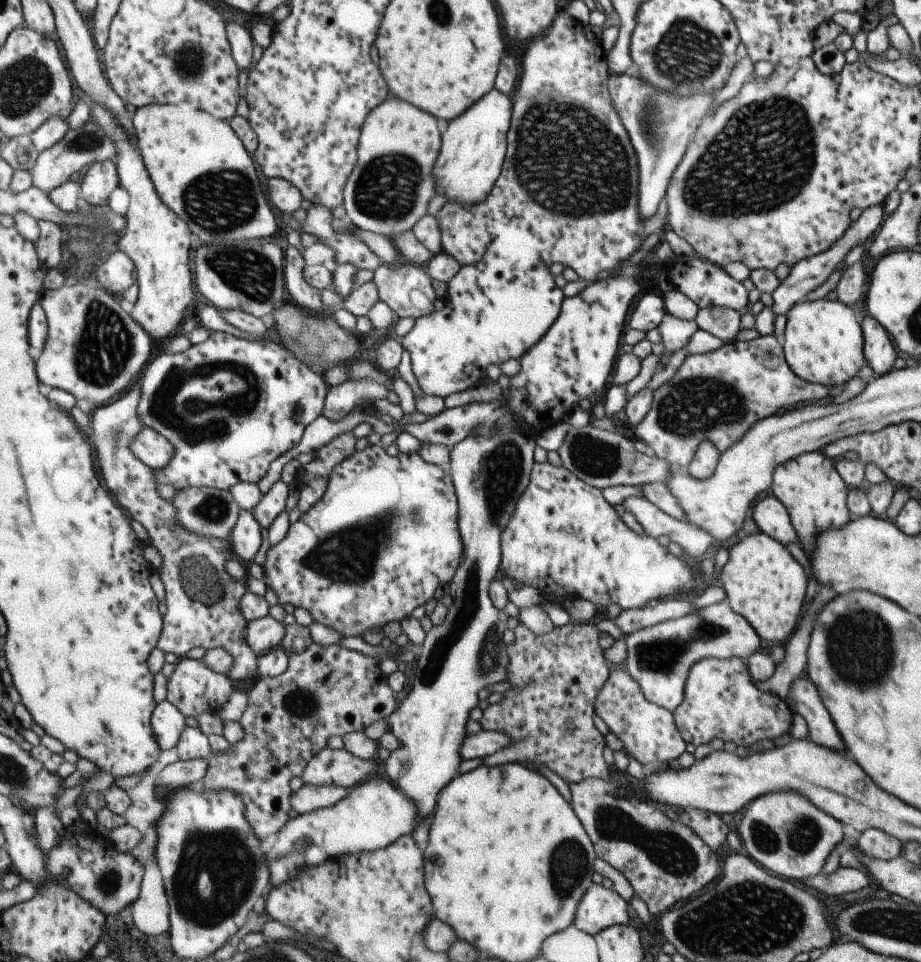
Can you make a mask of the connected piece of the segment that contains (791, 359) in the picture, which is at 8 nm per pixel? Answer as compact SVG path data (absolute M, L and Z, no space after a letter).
M809 300L808 301L799 301L795 303L787 312L785 313L785 329L783 331L783 346L782 346L782 357L785 359L787 366L791 369L791 372L795 376L801 376L805 382L810 382L811 384L820 384L821 386L827 386L827 388L832 389L842 389L843 385L846 384L851 378L857 375L859 368L864 360L862 352L862 332L859 328L859 322L855 320L855 314L851 307L843 306L841 302L836 300Z

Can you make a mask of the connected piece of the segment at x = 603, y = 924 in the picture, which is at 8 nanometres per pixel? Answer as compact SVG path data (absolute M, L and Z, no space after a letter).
M592 884L579 900L571 925L589 936L611 926L628 925L627 904L627 898L617 896L614 890Z

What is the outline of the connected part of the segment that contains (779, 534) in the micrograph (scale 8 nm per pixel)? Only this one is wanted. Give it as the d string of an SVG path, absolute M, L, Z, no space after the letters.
M765 496L762 500L757 500L751 507L751 518L762 532L787 546L789 543L799 546L795 530L791 526L786 508L773 496Z

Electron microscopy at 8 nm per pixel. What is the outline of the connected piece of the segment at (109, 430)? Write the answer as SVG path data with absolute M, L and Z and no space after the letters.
M136 379L132 388L115 400L106 405L92 407L89 413L89 427L85 431L89 436L93 432L93 447L95 448L95 460L99 462L101 476L107 490L117 499L117 504L126 513L129 519L136 520L145 529L151 546L159 554L159 566L155 572L163 584L165 593L165 613L162 615L162 629L156 647L163 654L171 653L178 660L185 657L191 647L199 646L206 650L219 647L223 648L227 654L233 658L233 666L226 674L231 682L237 682L241 678L257 678L257 656L247 646L245 642L245 627L247 621L243 618L239 610L239 601L247 590L244 580L237 580L227 574L224 564L233 558L231 544L228 538L211 538L207 536L197 536L195 532L187 532L177 524L175 518L175 508L171 506L171 500L163 500L157 494L157 482L153 482L153 469L137 460L133 452L129 450L129 441L139 430L141 430L141 420L137 418L135 411L139 404L139 394L141 394L141 380Z

